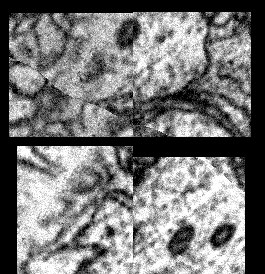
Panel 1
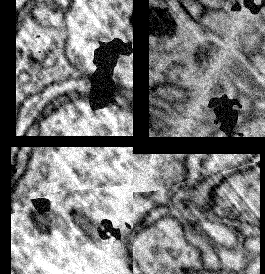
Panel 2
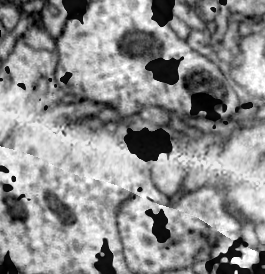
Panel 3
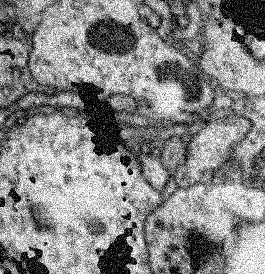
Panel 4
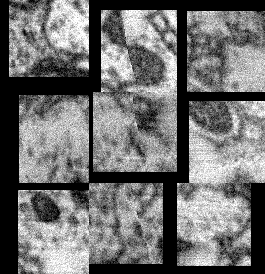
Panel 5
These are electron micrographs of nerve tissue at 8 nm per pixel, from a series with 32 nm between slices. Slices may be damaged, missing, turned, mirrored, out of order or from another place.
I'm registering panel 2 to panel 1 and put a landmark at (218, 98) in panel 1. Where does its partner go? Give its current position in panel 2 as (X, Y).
(55, 87)

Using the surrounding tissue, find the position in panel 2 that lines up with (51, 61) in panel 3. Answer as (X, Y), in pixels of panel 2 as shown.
(60, 36)

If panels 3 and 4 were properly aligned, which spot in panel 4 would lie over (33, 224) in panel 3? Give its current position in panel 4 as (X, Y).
(60, 232)

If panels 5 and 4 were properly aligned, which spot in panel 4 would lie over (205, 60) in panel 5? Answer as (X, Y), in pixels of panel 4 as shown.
(180, 31)

